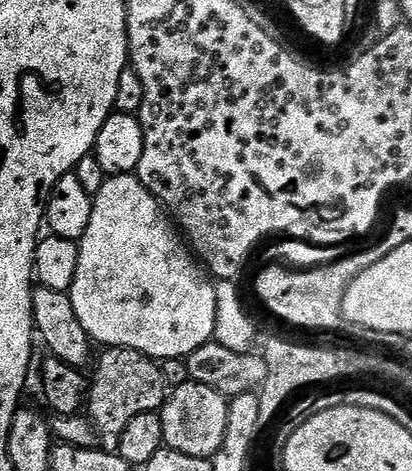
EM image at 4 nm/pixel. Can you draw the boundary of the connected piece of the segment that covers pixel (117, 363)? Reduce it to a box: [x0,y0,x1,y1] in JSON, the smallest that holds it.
[87,347,171,446]

